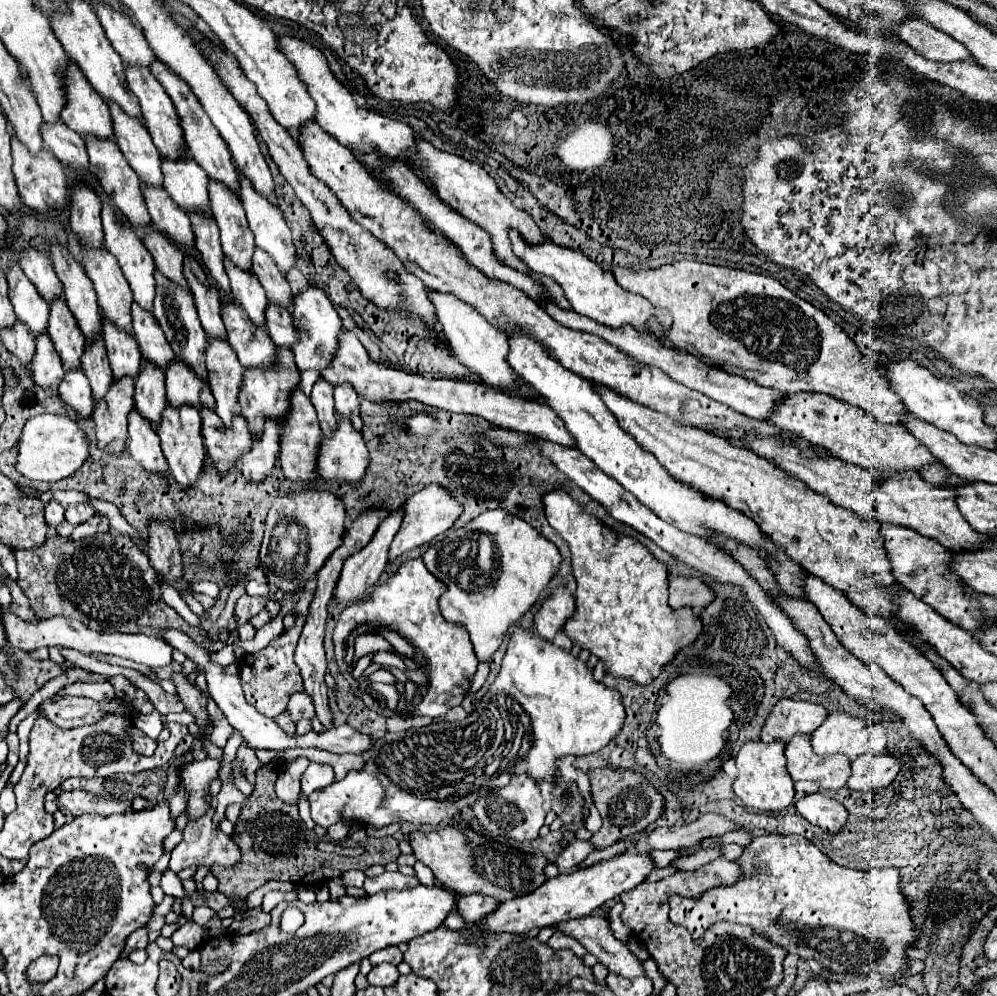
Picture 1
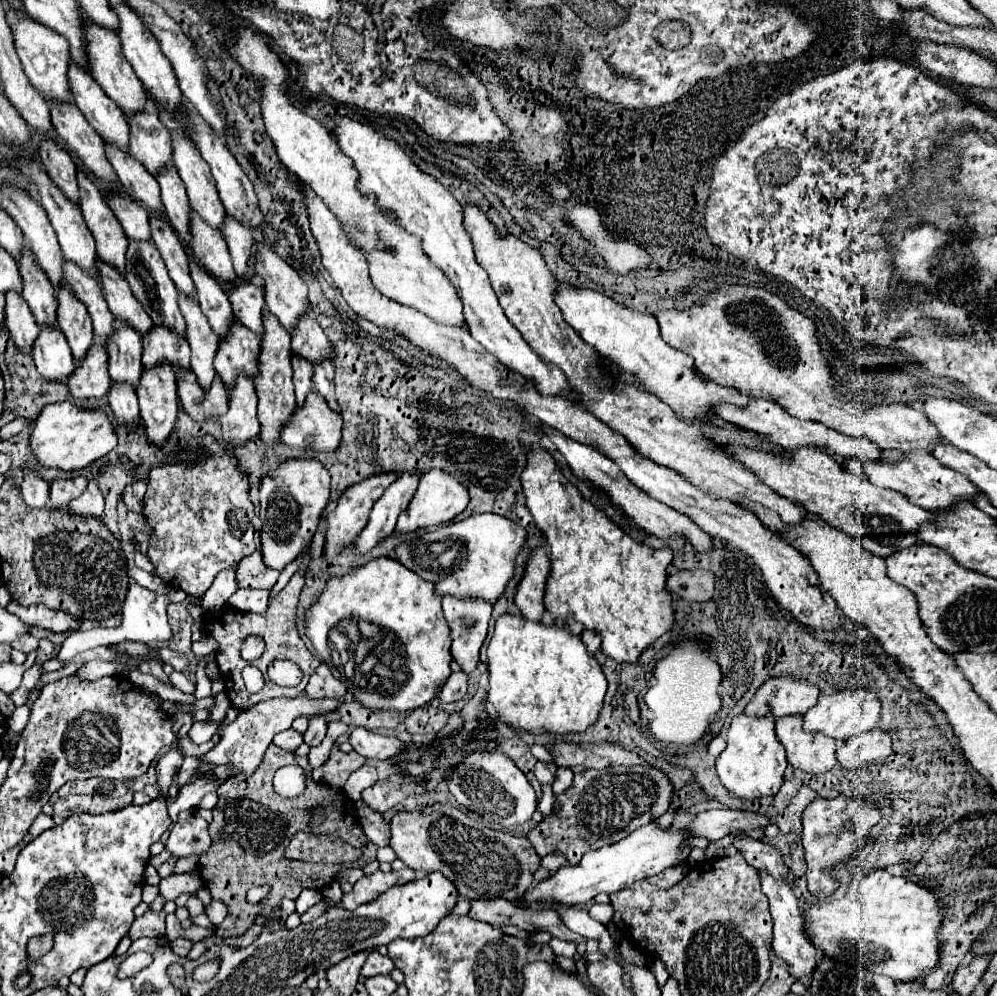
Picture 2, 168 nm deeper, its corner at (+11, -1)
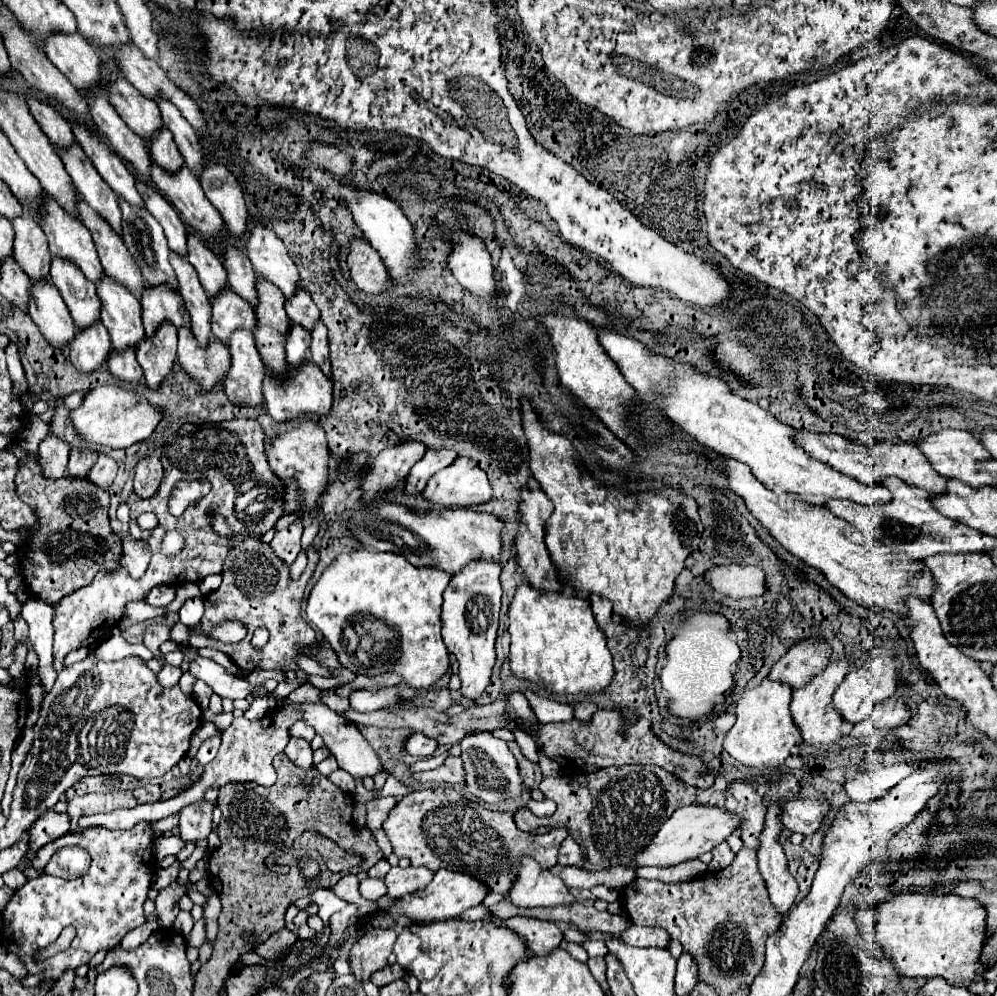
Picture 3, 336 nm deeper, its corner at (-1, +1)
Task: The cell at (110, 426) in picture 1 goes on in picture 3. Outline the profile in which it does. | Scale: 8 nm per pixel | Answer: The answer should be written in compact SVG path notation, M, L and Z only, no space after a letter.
M98 321L98 325L90 325L90 329L78 329L74 341L70 341L70 361L82 371L90 373L98 367L106 365L106 357L110 353L110 335L106 327Z

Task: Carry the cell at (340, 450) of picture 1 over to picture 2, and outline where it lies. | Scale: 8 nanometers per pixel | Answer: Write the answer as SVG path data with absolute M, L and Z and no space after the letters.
M318 391L306 397L304 407L296 409L290 427L282 431L282 441L296 449L338 451L342 439L342 417L334 413Z

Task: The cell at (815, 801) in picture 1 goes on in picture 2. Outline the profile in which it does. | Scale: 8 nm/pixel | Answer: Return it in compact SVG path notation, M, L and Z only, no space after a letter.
M836 797L836 799L814 799L802 813L802 845L808 861L808 889L818 895L818 899L826 899L838 887L838 883L826 873L828 867L834 867L840 861L856 855L858 847L870 837L870 829L880 821L880 813L874 805L868 805L856 799Z

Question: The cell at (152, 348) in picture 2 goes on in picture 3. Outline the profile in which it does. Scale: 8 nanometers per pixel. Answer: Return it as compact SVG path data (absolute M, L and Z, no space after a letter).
M146 287L146 293L142 295L142 321L146 335L154 335L156 327L162 321L170 321L176 327L188 327L190 317L186 313L186 307L182 305L180 293L170 293L170 289L150 289Z

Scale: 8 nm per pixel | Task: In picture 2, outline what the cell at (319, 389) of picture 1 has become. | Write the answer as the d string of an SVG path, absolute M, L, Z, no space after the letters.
M292 355L292 367L294 367L294 387L296 387L296 401L298 401L298 407L302 407L306 395L314 389L314 383L312 383L312 375L314 375L314 369L312 369L312 363Z

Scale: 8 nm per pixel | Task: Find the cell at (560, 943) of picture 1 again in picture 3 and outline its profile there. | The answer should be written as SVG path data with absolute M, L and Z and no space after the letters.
M587 940L582 946L589 953L589 957L606 956L608 954L608 948L604 941L590 941Z

